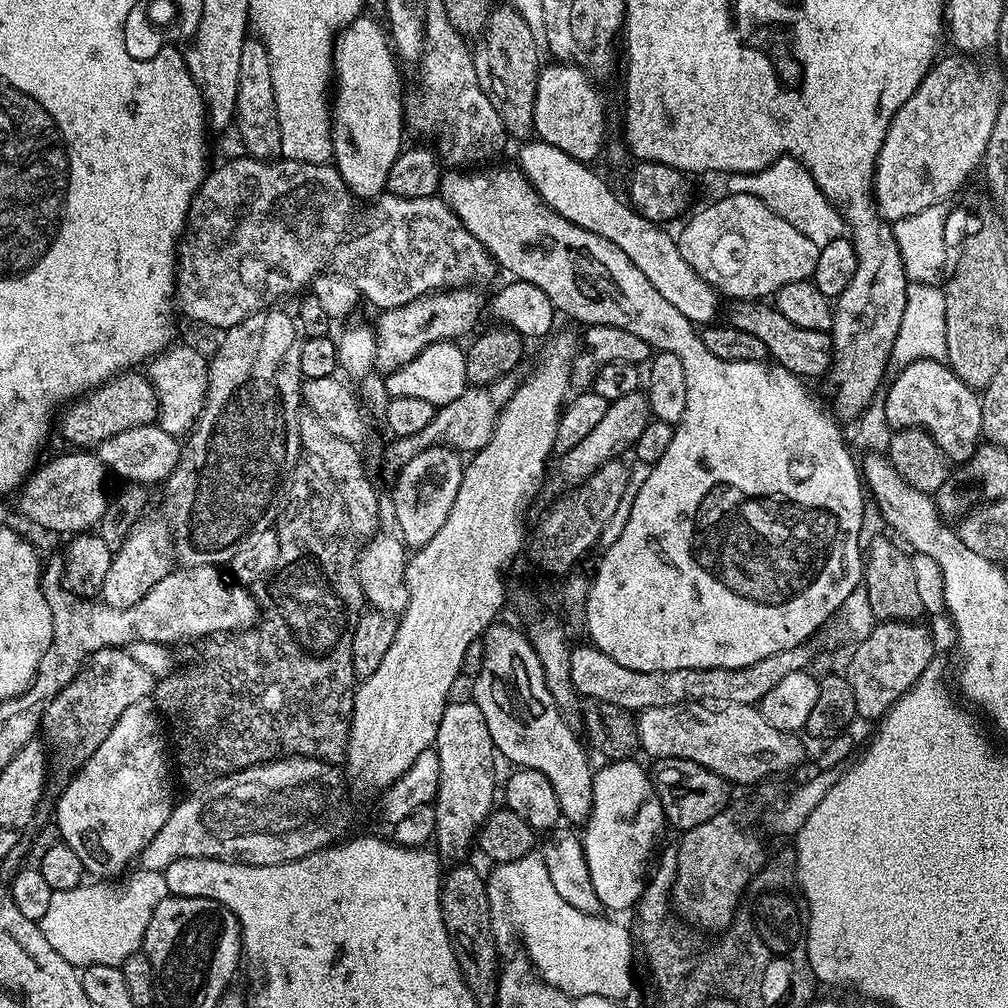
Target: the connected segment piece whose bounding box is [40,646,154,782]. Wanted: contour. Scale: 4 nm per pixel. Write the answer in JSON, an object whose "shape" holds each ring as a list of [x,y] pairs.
{"shape":[[[120,646],[103,648],[91,653],[78,675],[44,705],[44,716],[40,720],[40,732],[47,747],[49,749],[56,748],[57,754],[60,755],[60,764],[64,767],[58,769],[57,772],[55,769],[55,779],[57,776],[60,782],[71,780],[74,775],[73,770],[79,769],[81,764],[88,761],[90,754],[94,754],[94,750],[98,750],[98,746],[102,746],[106,734],[110,734],[110,730],[122,714],[122,710],[126,710],[126,706],[134,706],[134,702],[149,699],[153,695],[154,676],[151,676],[148,671],[149,669],[145,665],[139,664],[134,659],[131,651]]]}

